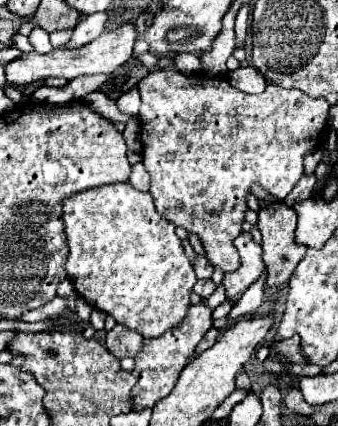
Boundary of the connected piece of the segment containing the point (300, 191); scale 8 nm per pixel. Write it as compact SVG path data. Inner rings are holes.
M305 174L299 182L297 182L297 186L289 192L289 196L285 198L285 202L289 204L289 206L293 206L295 202L301 202L301 200L307 200L307 198L311 198L311 192L313 192L313 186L315 186L315 174Z

